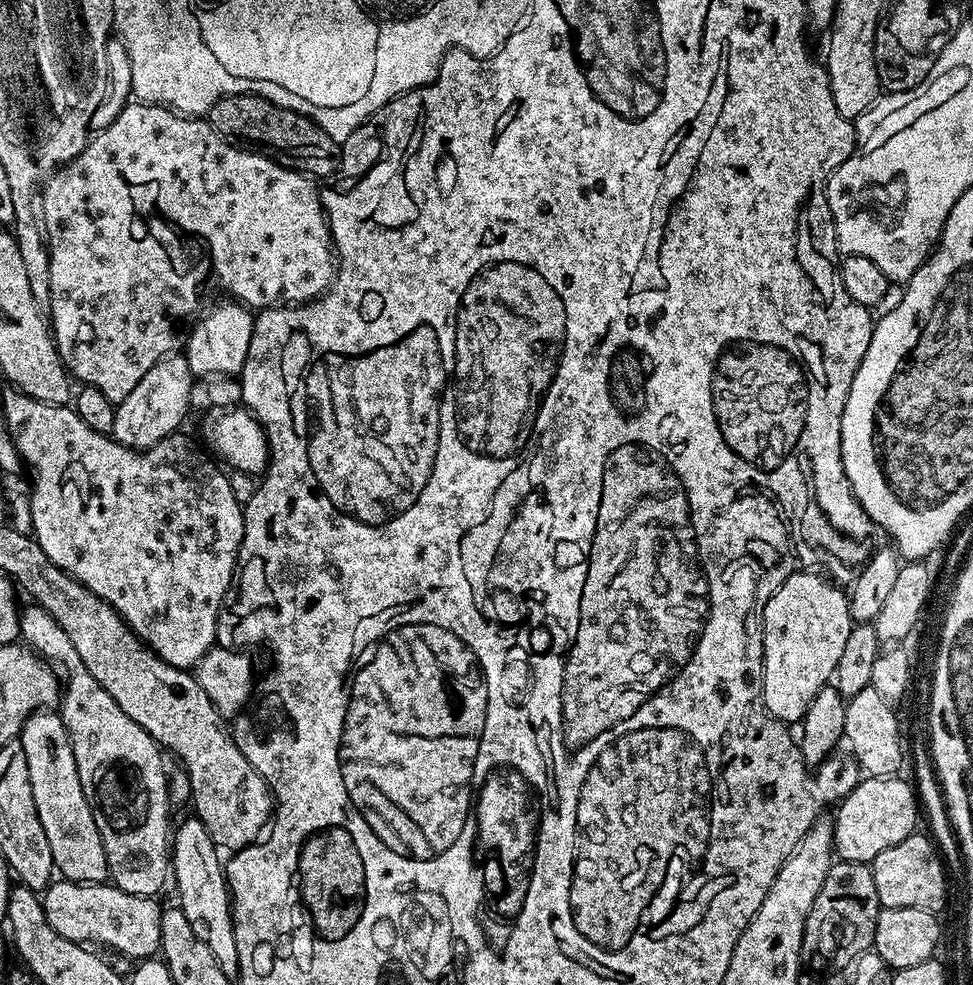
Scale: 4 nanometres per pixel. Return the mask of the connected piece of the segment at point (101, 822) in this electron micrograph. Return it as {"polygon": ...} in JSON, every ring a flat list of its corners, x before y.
{"polygon":[[39,606,31,607,25,607,20,613,20,636,23,643,37,656,51,658,57,665,64,664,68,671,68,681,65,679,62,684,62,699,59,701,58,711,64,719,70,746,74,750,74,762,78,766,78,778,86,794,86,802,90,802,90,810,94,814,102,846,106,850,111,883,126,890,126,894,159,897,164,883,169,883,170,880,169,775,164,770,164,760,160,757,162,749,156,739,138,722,129,718,118,706,118,702,110,698,108,691,88,673,82,658,78,658,74,650,74,642,70,642,70,634,62,630,62,626,47,610]]}

